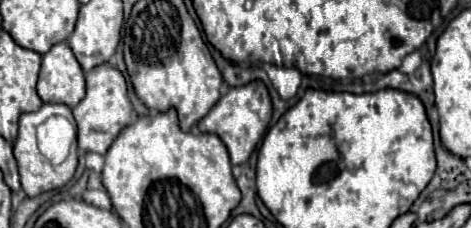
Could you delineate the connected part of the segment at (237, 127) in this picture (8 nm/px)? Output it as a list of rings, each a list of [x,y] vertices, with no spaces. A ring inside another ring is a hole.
[[[249,81],[241,87],[231,87],[215,105],[213,109],[199,119],[197,127],[203,133],[215,133],[227,147],[231,165],[241,165],[249,159],[255,151],[259,139],[265,135],[267,125],[271,119],[271,97],[263,81]]]

